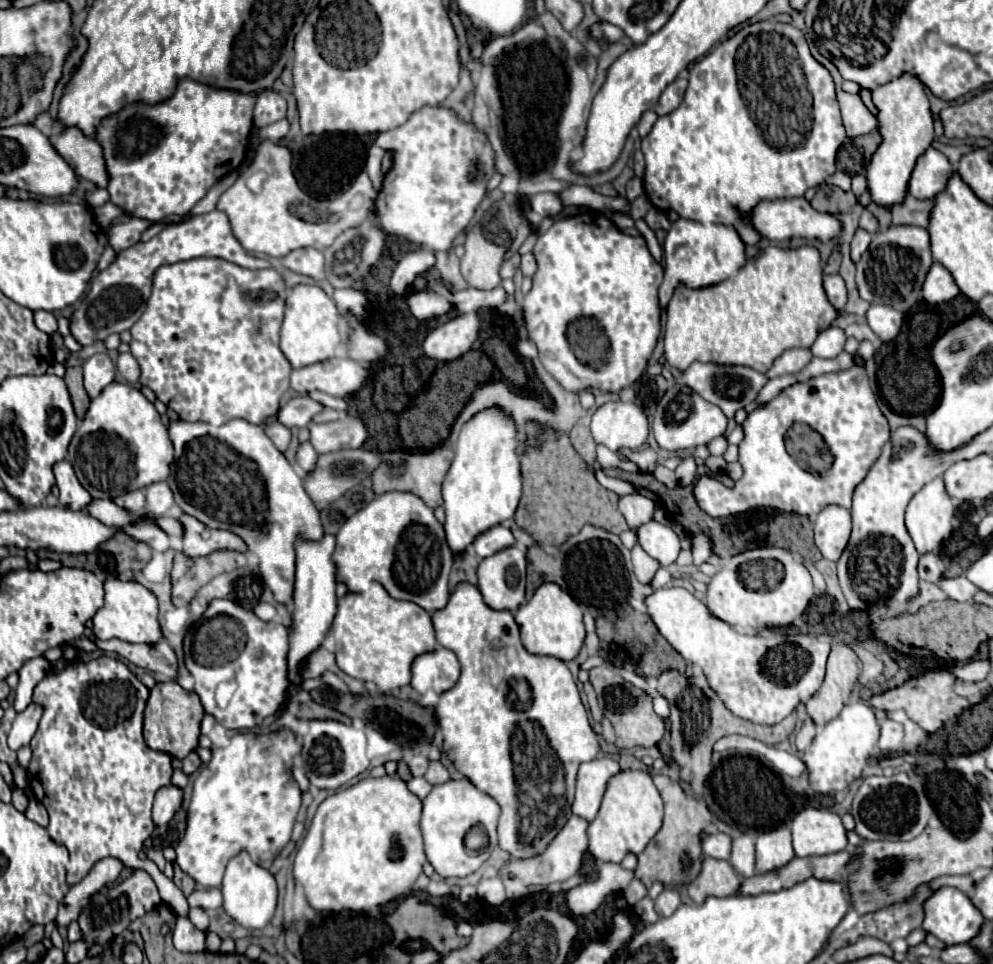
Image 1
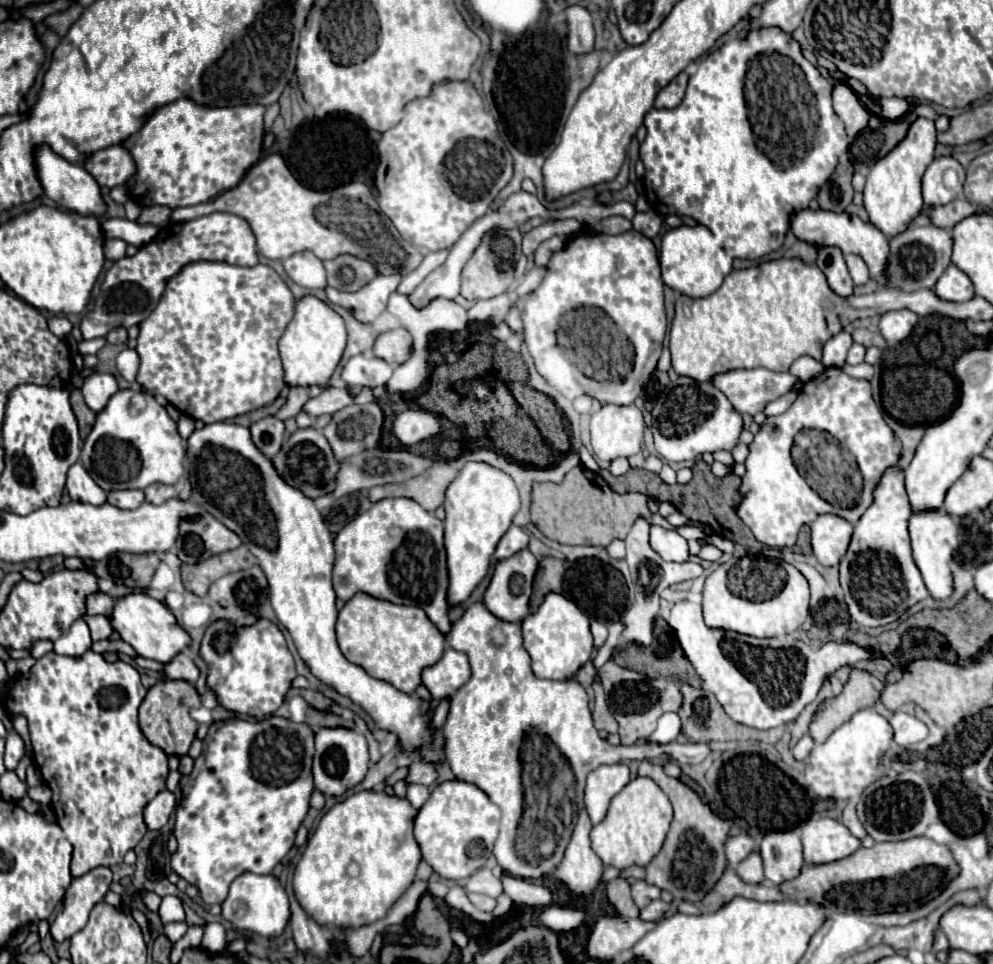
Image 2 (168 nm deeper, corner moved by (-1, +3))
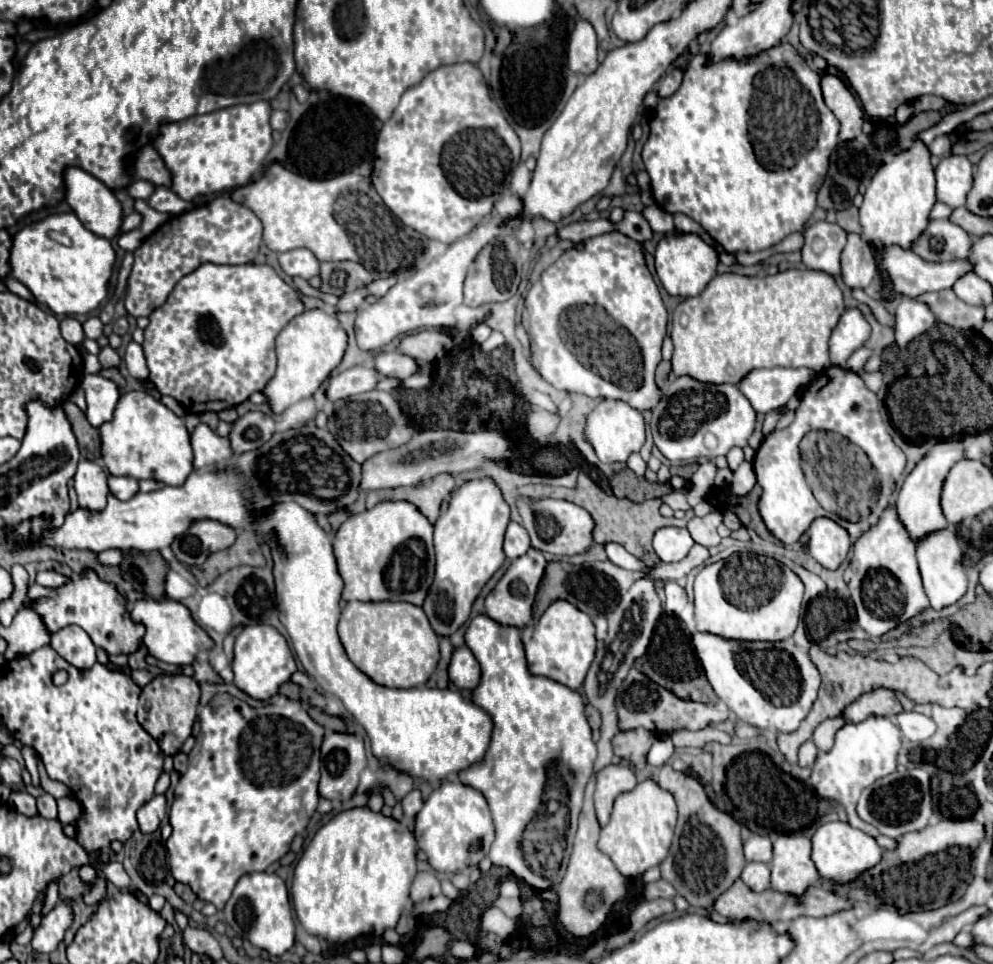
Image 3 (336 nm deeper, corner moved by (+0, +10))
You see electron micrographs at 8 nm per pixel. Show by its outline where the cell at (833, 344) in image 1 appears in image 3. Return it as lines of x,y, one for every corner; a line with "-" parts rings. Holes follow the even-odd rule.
847,309
837,327
833,329
831,341
829,341
829,353
831,353
831,363
845,367
847,357
863,347
863,343
869,339
871,335
871,327
865,321
865,317
861,315
859,309

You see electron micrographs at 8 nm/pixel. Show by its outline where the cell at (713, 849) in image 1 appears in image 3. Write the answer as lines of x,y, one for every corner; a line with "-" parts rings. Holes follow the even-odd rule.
751,835
747,841
743,841
743,855
747,861
771,861
771,839
761,835

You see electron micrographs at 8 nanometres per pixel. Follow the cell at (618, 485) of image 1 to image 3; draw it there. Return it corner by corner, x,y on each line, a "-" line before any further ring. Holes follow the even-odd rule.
661,527
653,535
653,551
661,561
681,561
693,543
689,531
679,527

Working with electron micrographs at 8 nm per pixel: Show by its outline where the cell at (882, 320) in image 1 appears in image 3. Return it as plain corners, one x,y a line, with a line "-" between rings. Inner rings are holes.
903,297
895,309
895,341
899,347
905,347
913,337
919,337
935,323
935,315
925,303
919,303
911,297

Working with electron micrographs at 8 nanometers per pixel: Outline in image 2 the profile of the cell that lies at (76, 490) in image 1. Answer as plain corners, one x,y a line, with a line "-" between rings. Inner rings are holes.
76,462
70,468
66,488
68,488
70,498
76,502
86,502
94,506
100,506
106,502
106,492
90,478
90,474
86,472
86,468
80,462

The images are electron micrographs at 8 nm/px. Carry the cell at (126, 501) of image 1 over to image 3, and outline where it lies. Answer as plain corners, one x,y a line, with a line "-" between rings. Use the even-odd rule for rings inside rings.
109,475
109,491
117,499
127,501
129,497
133,497
139,491
139,483
131,477
113,477
113,475

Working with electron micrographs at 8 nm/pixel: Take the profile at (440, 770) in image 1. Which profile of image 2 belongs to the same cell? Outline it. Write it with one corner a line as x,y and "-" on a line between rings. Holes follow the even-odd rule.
414,760
410,766
408,766
408,776
404,778
406,784
424,784
424,786
430,786
432,782
436,782
436,766
434,764
422,764
420,760

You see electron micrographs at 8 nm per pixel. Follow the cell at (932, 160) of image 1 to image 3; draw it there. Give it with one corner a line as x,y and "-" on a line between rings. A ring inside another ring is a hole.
963,155
943,157
935,169
937,201
949,207
965,205
973,181
973,165

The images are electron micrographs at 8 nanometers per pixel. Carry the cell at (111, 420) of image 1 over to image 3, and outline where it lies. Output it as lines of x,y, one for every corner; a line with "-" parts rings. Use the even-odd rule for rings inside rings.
129,391
119,397
113,419
99,427
101,459
111,475
127,475
137,481
155,479
165,485
181,485
193,471
189,433
181,417
147,391

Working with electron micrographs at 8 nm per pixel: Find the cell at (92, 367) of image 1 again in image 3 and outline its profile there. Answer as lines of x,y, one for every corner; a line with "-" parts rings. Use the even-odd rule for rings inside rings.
85,375
81,383
87,397
87,419
93,427
103,425
113,417
119,399
119,387
101,375

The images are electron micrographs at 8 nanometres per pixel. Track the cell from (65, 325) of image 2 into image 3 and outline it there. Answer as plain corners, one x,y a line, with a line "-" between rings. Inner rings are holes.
65,317
61,321
61,335
63,335
65,341
69,341
73,345
81,345
81,341
85,337
83,329
81,329
81,323
77,319
73,319
73,317

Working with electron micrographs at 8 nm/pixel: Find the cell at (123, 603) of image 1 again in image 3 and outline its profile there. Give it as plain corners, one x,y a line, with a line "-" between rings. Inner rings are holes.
141,599
141,601
131,603
129,617
135,625
145,627
143,645
149,651
149,655
153,655
159,661
173,663
173,665
189,665
189,663
193,663
193,659
199,651
207,651
213,647
213,641
209,639
209,635
191,619
189,609
185,605
181,605
179,601

